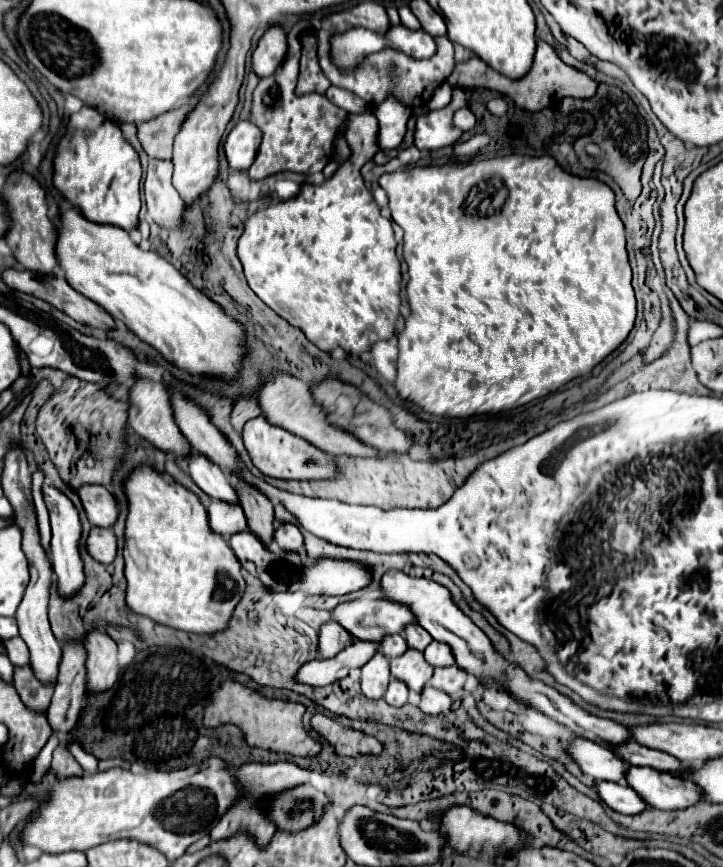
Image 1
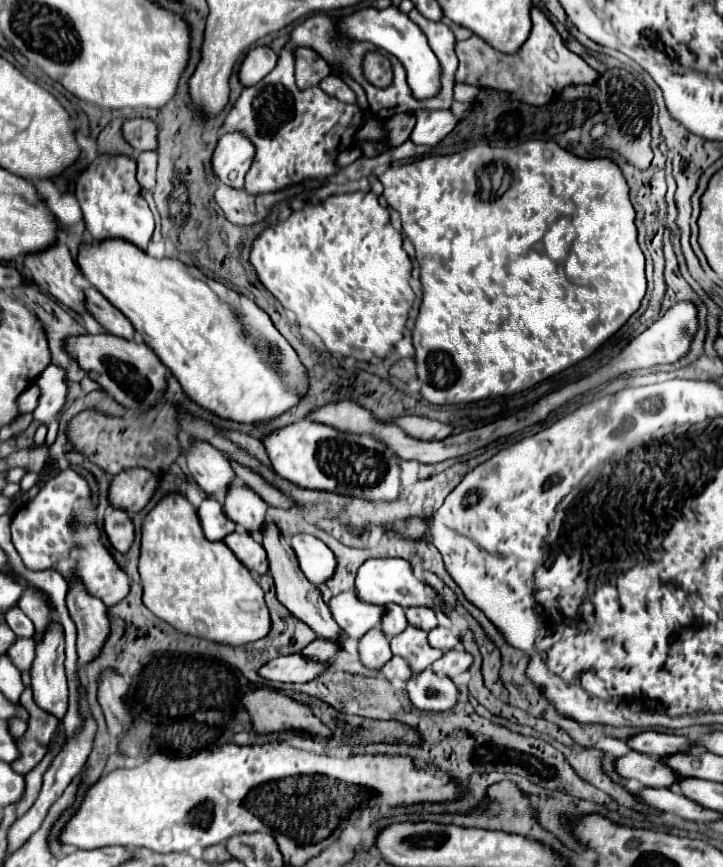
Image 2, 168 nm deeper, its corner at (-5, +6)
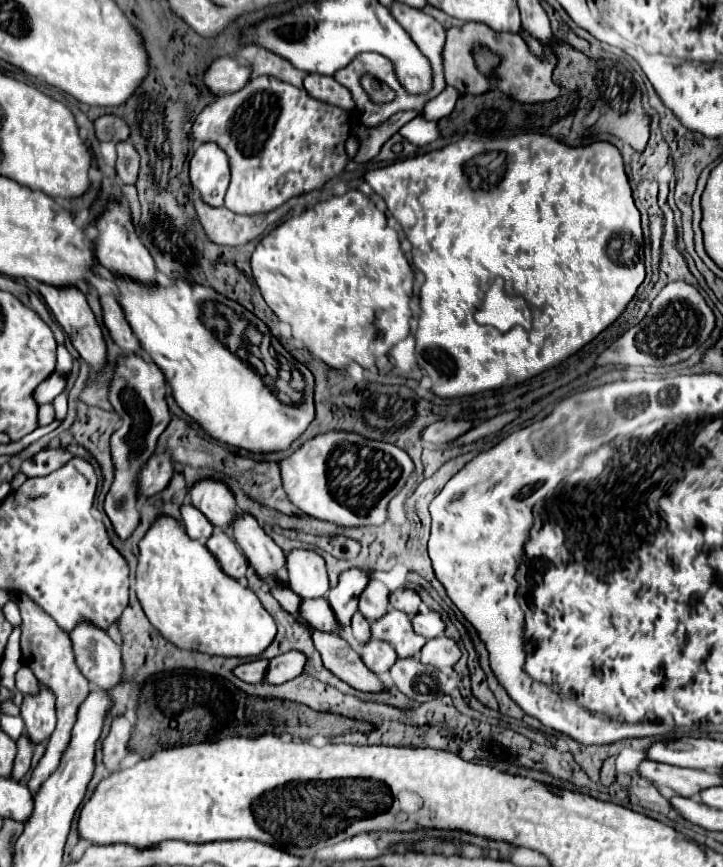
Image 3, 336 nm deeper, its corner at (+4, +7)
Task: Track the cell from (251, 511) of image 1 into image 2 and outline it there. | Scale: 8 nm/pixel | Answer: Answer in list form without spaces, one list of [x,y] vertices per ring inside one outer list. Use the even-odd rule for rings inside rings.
[[[266,522],[266,530],[262,530],[262,546],[268,552],[268,562],[270,562],[270,574],[274,578],[276,584],[276,596],[278,600],[302,622],[306,622],[318,636],[322,638],[338,638],[342,636],[342,630],[338,630],[338,624],[334,622],[328,606],[322,600],[320,590],[310,584],[308,578],[304,578],[302,570],[298,568],[298,560],[294,556],[294,550],[290,548],[290,544],[284,540],[284,536],[280,534],[280,530],[276,528],[274,522]]]

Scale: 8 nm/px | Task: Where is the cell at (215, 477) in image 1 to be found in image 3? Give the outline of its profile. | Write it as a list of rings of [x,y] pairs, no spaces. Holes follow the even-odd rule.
[[[239,513],[231,529],[235,535],[235,545],[247,557],[249,567],[253,567],[261,579],[267,583],[287,583],[285,553],[261,529],[255,517]]]

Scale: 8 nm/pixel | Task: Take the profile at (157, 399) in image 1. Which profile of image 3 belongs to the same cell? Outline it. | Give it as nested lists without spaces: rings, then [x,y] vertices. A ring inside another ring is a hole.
[[[203,479],[195,483],[189,495],[191,495],[191,505],[197,507],[201,513],[205,513],[205,517],[213,527],[227,531],[233,525],[237,517],[237,505],[233,493],[225,483]]]

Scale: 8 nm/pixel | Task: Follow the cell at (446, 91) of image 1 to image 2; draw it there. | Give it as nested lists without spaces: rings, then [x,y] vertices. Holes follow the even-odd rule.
[[[456,84],[454,88],[454,98],[458,102],[474,102],[478,96],[478,88],[468,86],[468,84]]]

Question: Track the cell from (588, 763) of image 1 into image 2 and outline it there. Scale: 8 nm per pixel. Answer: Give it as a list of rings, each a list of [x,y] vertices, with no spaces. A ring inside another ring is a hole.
[[[634,750],[616,758],[614,770],[626,780],[638,780],[642,786],[650,786],[650,788],[672,788],[680,778],[662,760]]]

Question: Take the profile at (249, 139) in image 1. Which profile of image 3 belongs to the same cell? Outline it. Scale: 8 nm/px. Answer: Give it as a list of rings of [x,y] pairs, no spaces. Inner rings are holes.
[[[203,143],[189,161],[193,189],[201,193],[207,205],[221,207],[229,185],[229,161],[225,151],[215,143]]]

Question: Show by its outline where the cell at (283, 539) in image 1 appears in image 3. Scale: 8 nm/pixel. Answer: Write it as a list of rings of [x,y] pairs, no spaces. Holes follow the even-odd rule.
[[[293,549],[287,555],[287,571],[289,587],[301,599],[317,599],[329,591],[325,561],[313,551]]]

